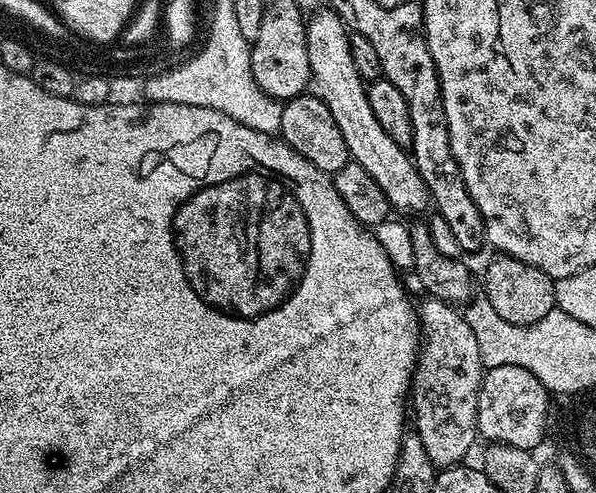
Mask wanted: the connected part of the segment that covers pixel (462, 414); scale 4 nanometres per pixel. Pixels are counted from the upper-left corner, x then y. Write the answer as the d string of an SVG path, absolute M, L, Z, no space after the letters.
M426 296L424 300L419 305L421 346L411 386L411 413L417 416L415 436L422 441L436 467L460 465L466 460L469 448L479 441L477 400L486 367L464 312L437 297Z

